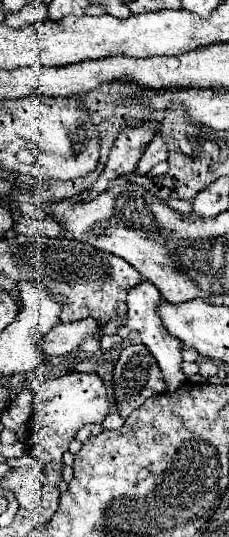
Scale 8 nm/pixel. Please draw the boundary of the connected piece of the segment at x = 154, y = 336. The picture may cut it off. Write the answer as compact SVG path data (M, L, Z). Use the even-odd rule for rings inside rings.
M142 279L138 285L134 285L128 291L128 321L126 321L126 325L128 325L128 329L134 329L140 333L142 343L148 347L148 351L156 357L156 361L160 365L160 371L164 375L168 391L174 393L176 389L180 389L186 383L186 375L182 373L182 355L180 355L182 343L164 329L164 325L156 313L156 307L160 301L162 301L162 295L160 295L158 287L154 287L148 279Z

